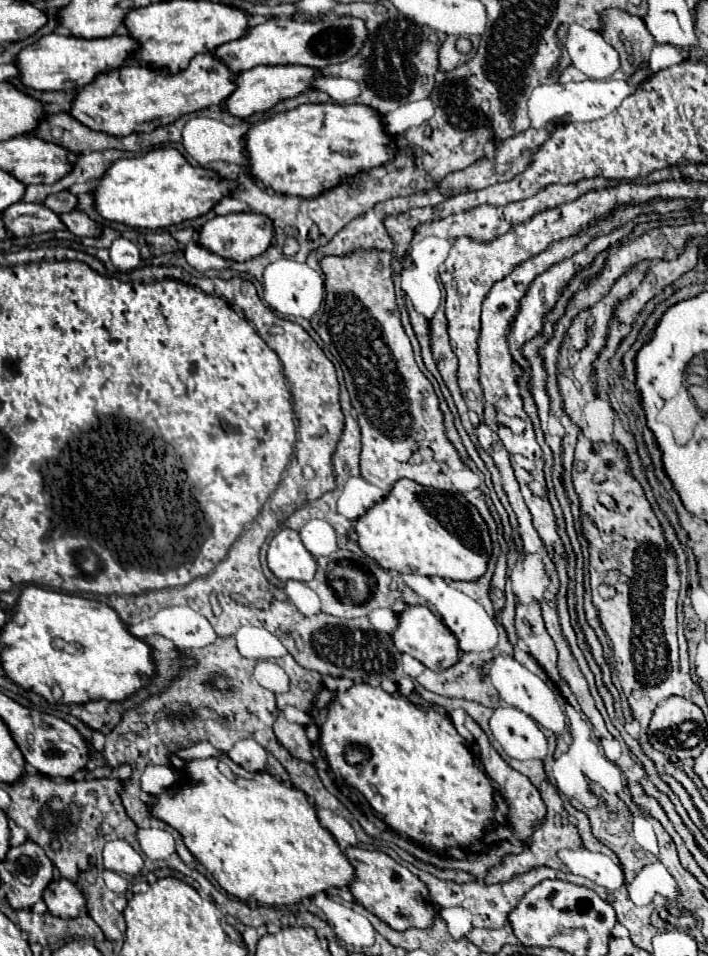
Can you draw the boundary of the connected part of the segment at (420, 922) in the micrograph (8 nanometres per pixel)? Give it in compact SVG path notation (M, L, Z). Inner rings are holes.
M361 847L345 849L345 857L355 869L355 879L349 883L349 891L359 905L363 905L367 911L397 931L405 931L409 927L431 927L431 919L439 913L439 907L435 907L427 895L427 887L423 887L423 883L419 883L419 879L415 879L407 867L395 863L381 851L367 851Z

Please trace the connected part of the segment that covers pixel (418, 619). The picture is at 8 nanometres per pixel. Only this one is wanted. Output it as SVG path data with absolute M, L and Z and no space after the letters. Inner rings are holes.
M405 605L405 609L397 613L397 627L391 633L391 639L401 653L415 657L431 671L441 671L443 667L451 667L451 663L459 659L459 645L455 635L451 635L451 631L447 631L447 627L439 623L439 617L435 617L427 607Z

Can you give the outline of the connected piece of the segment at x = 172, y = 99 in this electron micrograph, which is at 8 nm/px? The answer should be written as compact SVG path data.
M211 53L197 55L187 69L177 75L169 75L165 69L151 69L143 65L125 63L117 69L99 73L89 85L77 89L69 115L81 125L107 135L131 135L147 133L163 123L173 123L181 115L199 111L209 105L221 105L223 99L235 89L233 71L227 71L223 63L215 63Z

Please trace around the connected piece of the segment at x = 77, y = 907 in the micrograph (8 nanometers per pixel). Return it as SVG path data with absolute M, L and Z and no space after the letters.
M67 879L51 881L43 893L43 901L47 903L49 913L61 919L73 919L85 911L83 893Z

